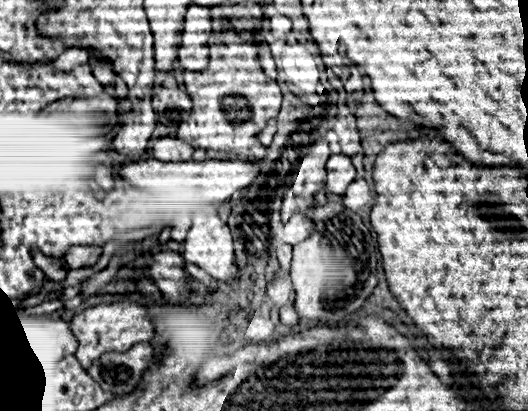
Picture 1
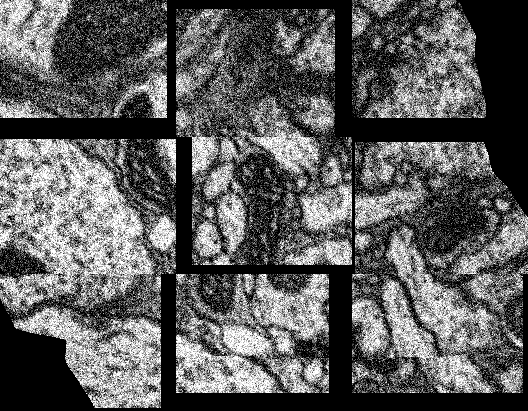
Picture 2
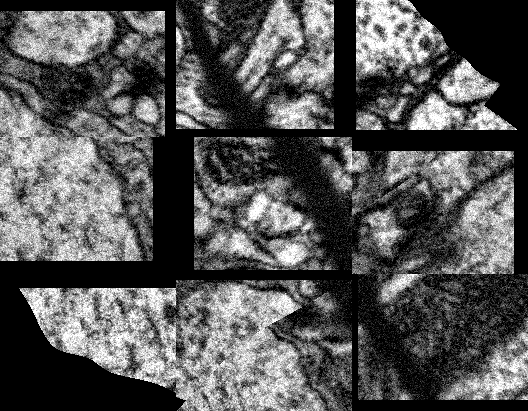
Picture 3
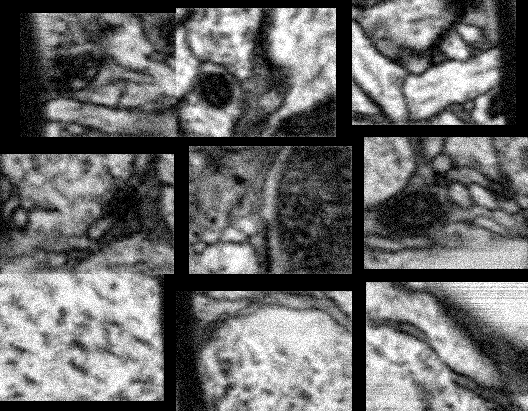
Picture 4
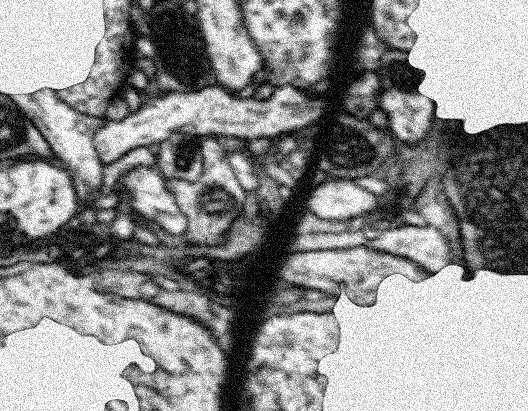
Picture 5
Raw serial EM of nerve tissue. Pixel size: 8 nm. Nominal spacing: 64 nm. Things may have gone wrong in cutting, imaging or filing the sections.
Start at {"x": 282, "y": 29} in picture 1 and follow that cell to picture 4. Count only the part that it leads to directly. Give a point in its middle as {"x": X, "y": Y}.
{"x": 459, "y": 193}

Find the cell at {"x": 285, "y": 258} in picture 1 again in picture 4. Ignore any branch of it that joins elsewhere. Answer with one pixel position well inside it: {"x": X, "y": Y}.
{"x": 105, "y": 96}

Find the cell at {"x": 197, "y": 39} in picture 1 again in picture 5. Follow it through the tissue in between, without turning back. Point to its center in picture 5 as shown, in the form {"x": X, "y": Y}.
{"x": 153, "y": 201}

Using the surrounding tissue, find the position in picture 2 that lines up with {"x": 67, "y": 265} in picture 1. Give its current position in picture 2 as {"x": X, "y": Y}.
{"x": 399, "y": 68}

